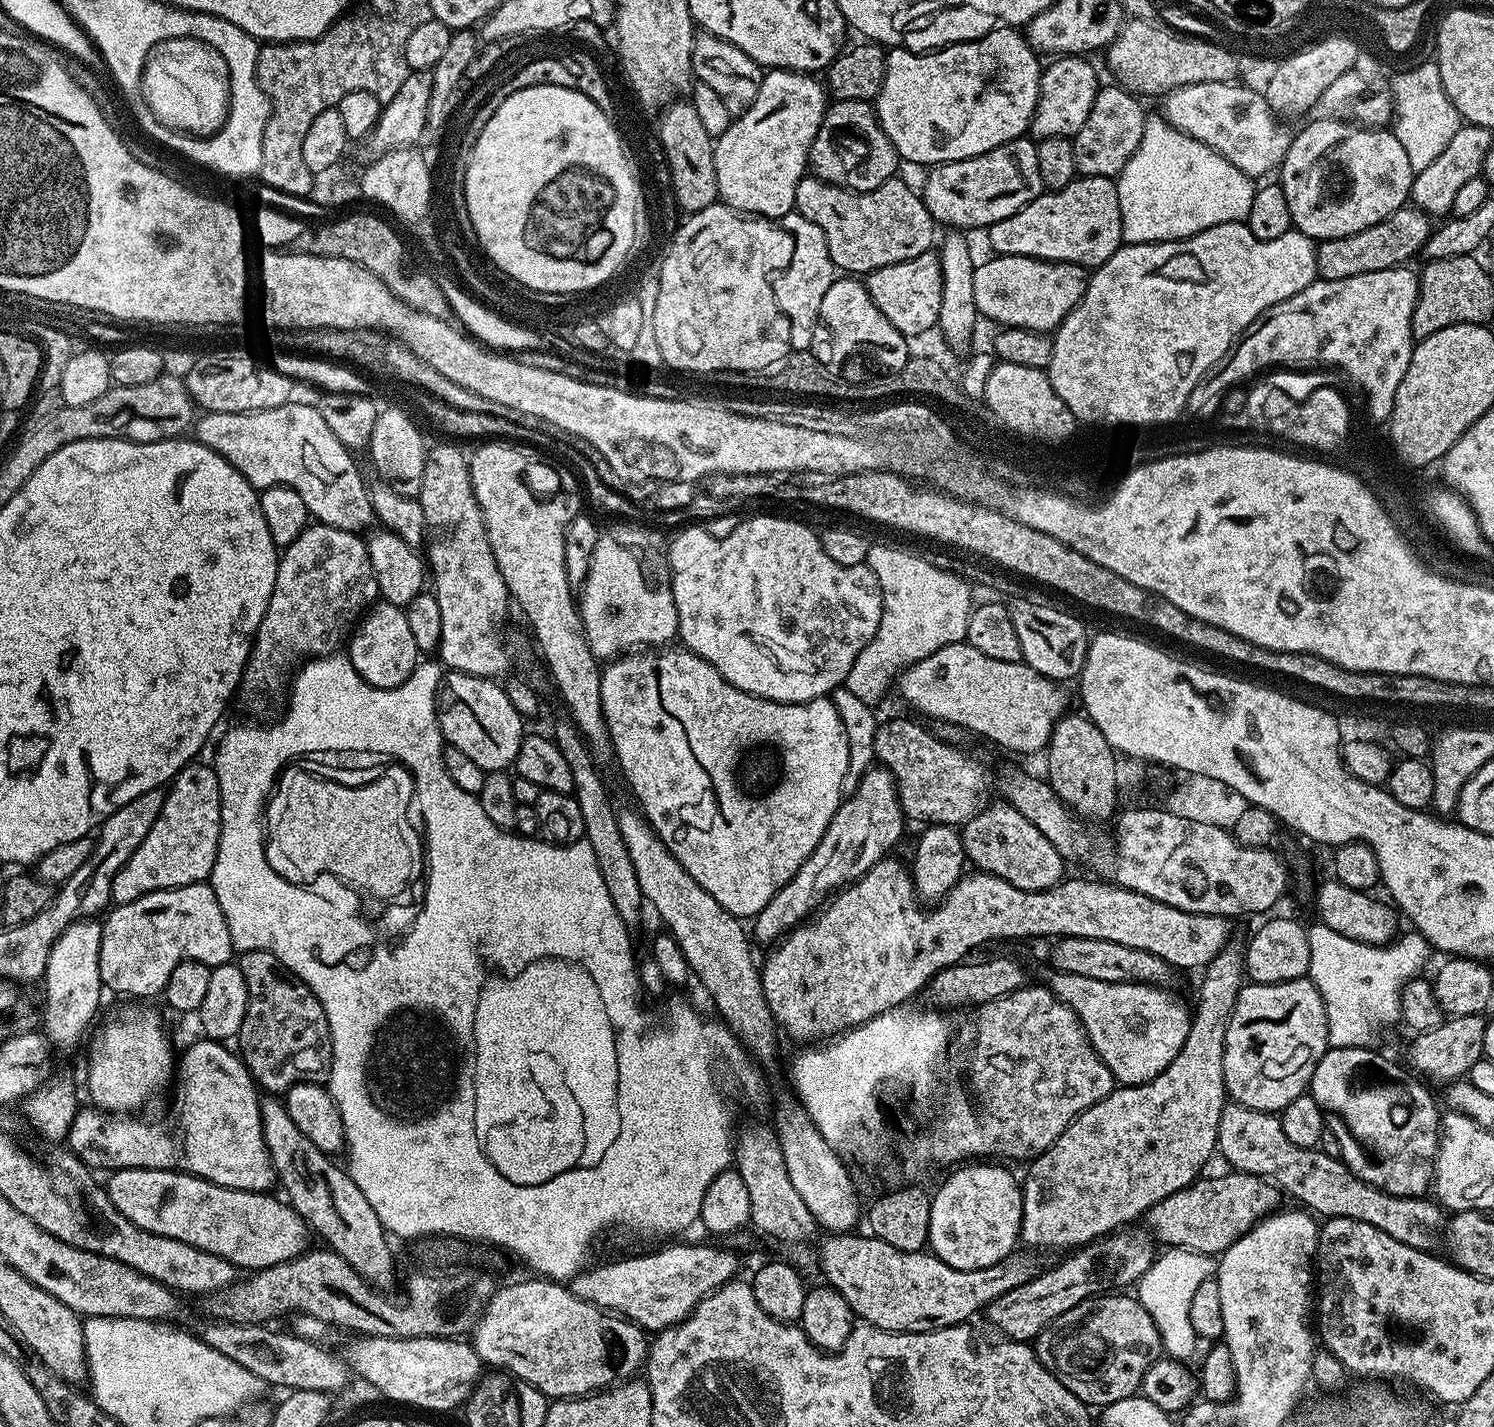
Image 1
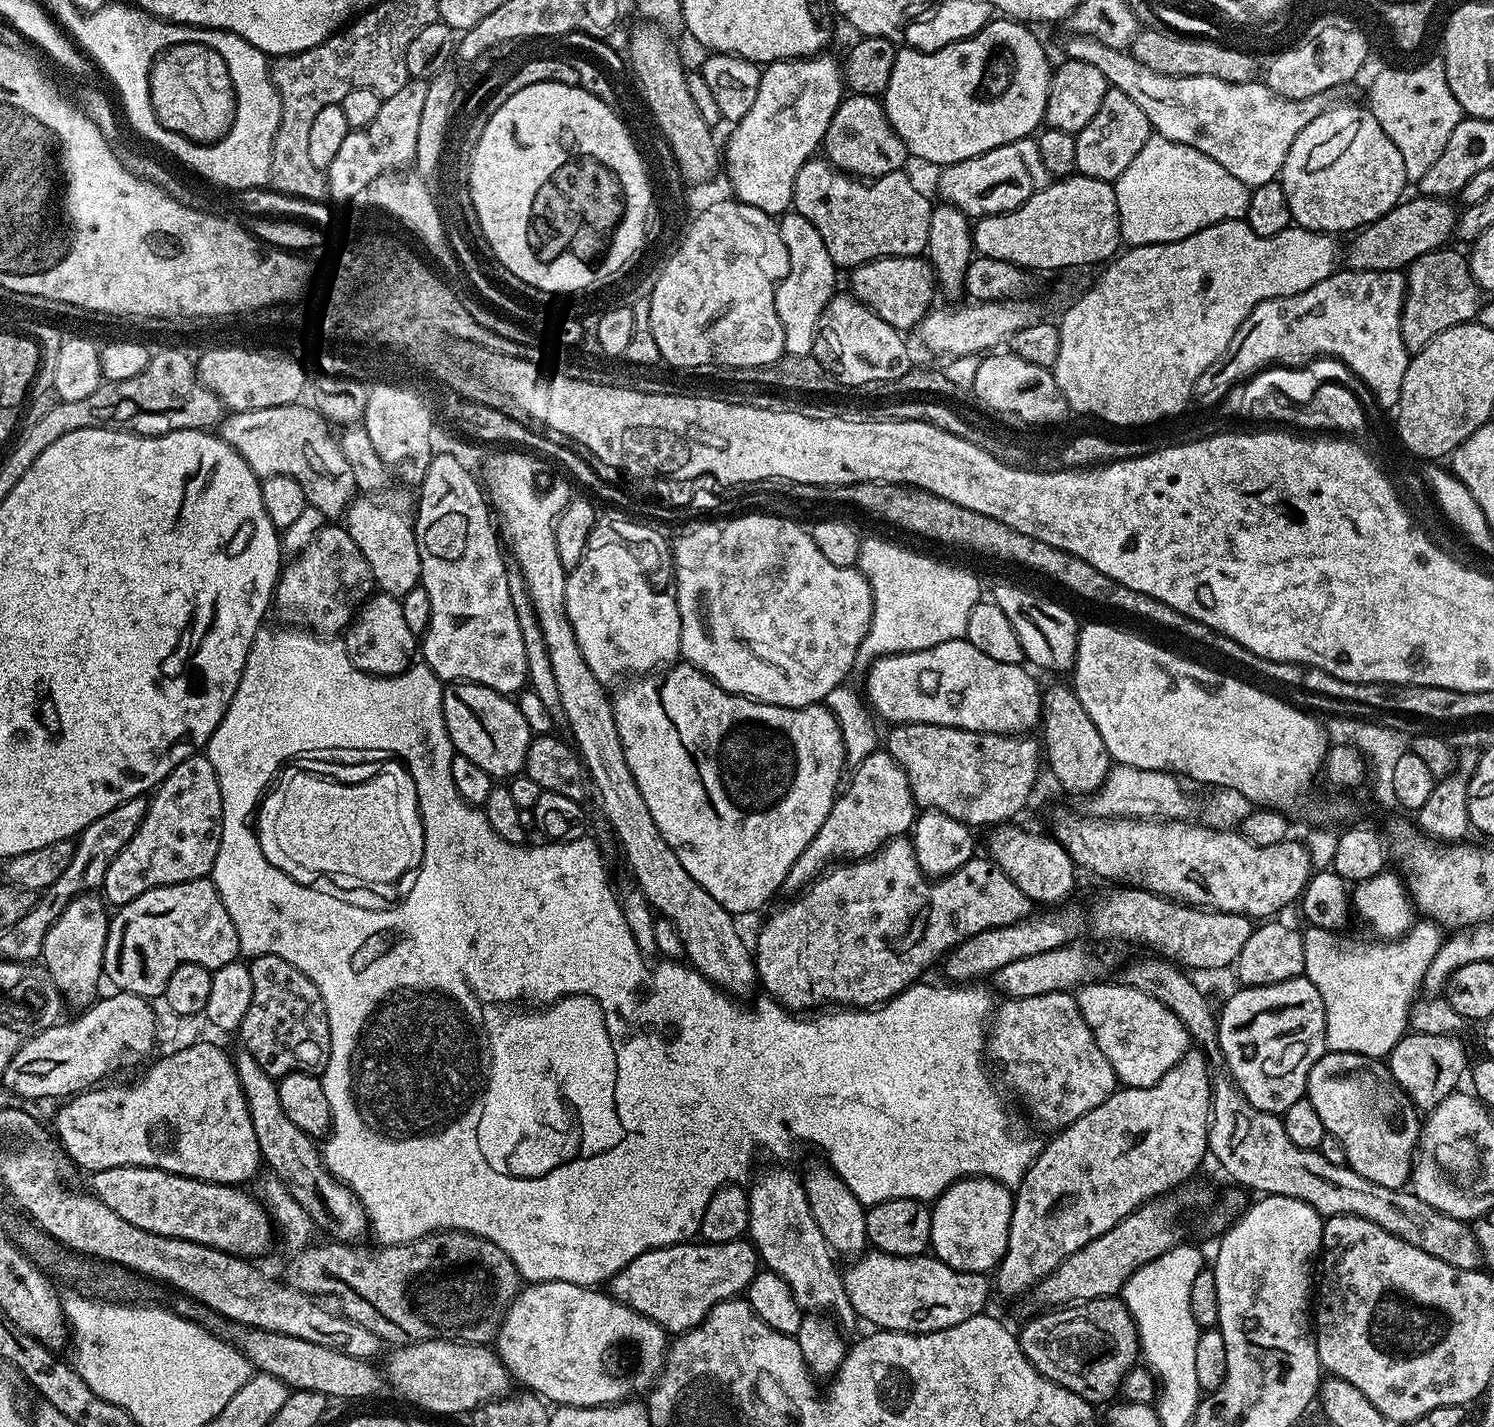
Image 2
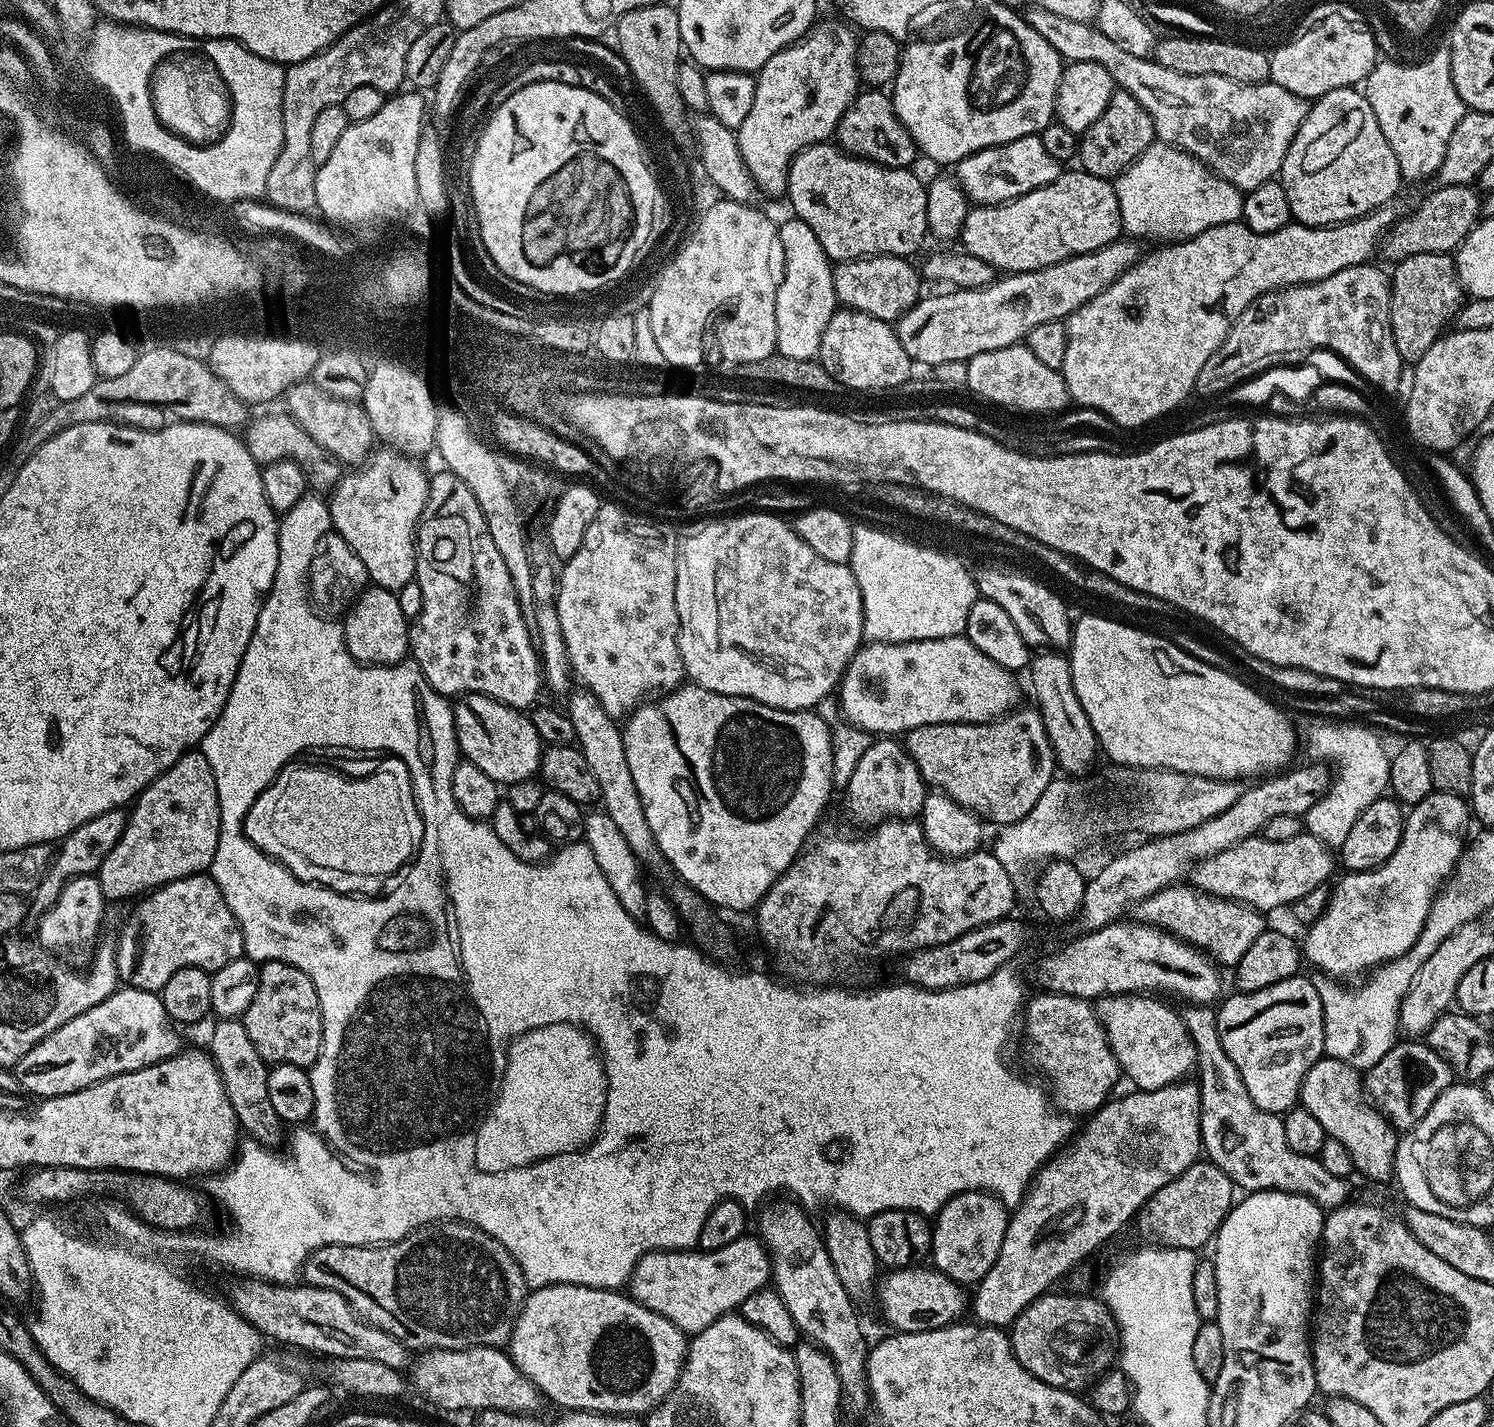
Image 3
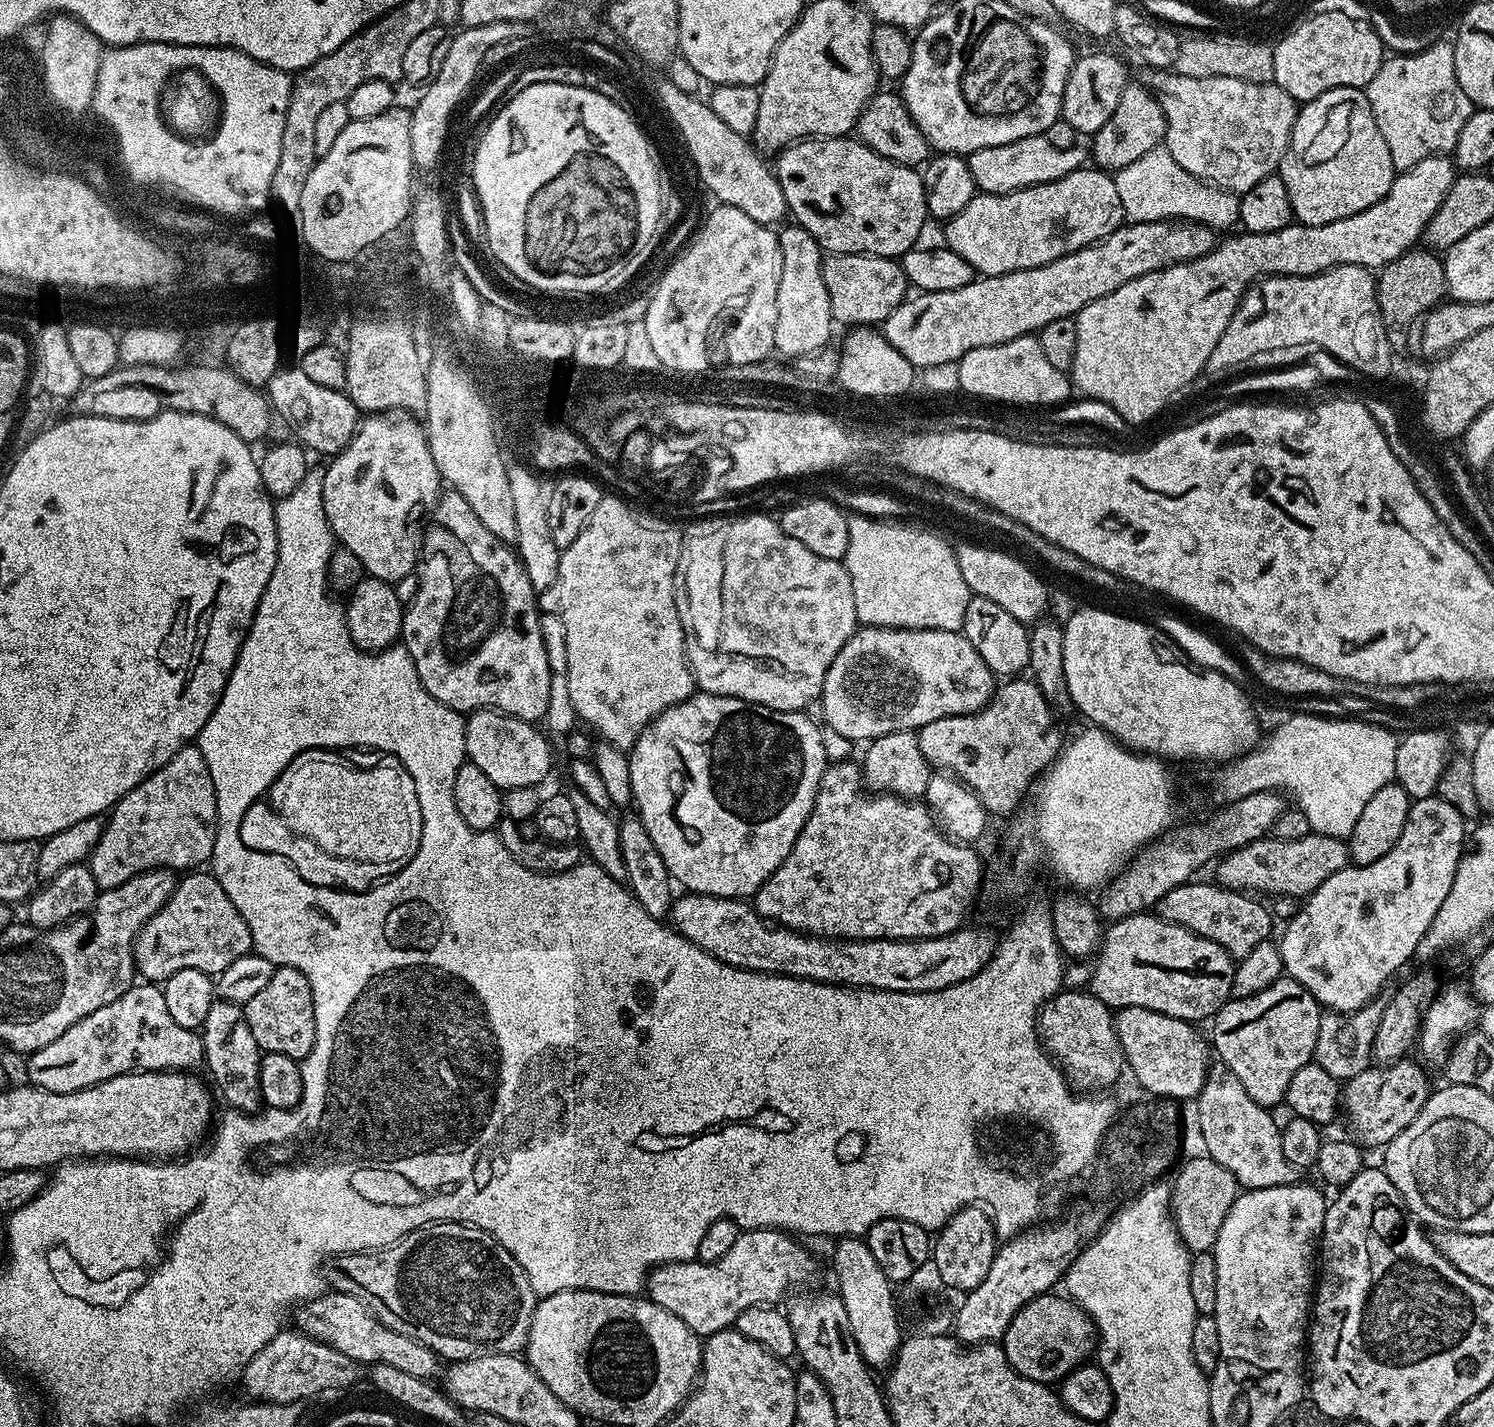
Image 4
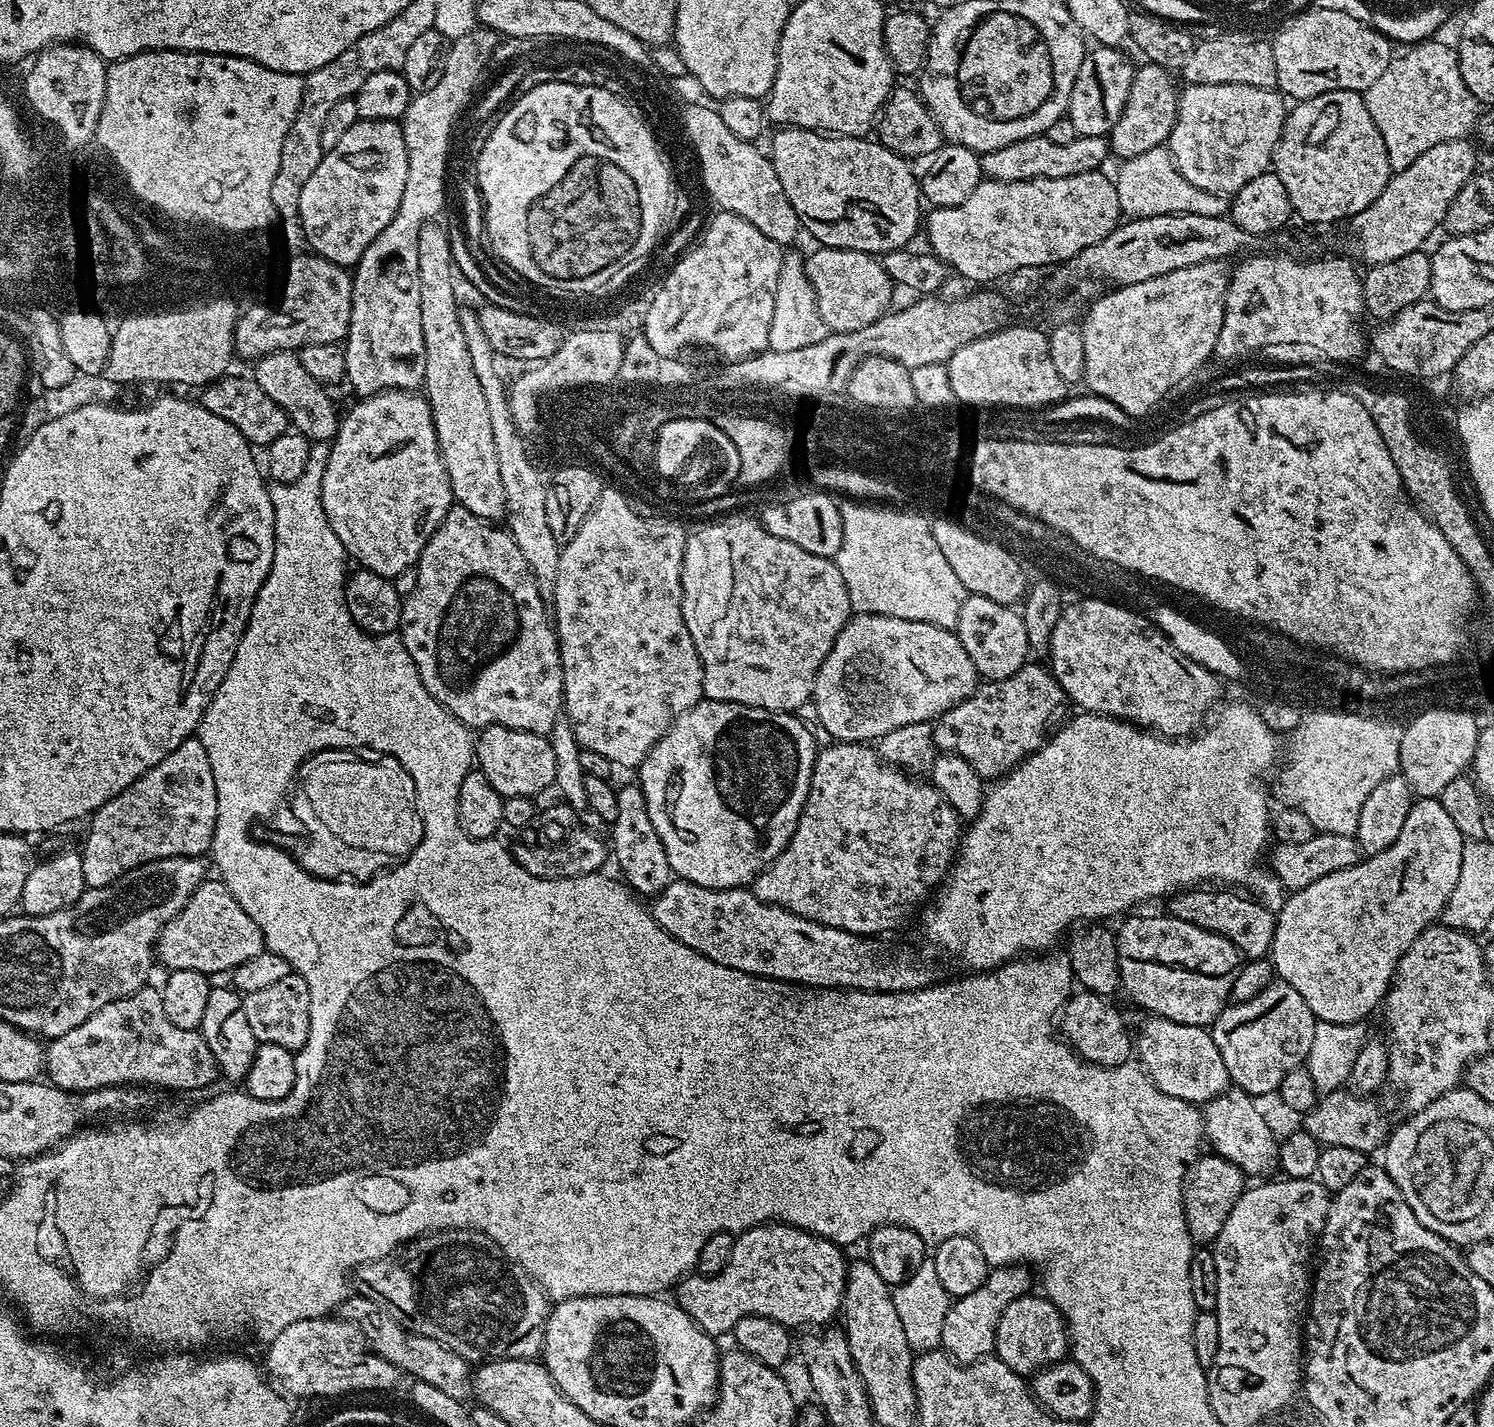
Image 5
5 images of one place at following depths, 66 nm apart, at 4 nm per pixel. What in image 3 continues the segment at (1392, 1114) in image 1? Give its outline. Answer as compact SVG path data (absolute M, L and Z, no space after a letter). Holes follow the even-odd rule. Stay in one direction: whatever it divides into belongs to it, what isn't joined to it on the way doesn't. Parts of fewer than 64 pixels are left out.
M1331 1058L1318 1059L1312 1063L1310 1070L1306 1070L1302 1078L1298 1104L1299 1107L1310 1110L1314 1118L1318 1118L1322 1130L1329 1137L1341 1135L1340 1120L1348 1123L1344 1128L1345 1137L1353 1136L1356 1140L1368 1140L1372 1136L1372 1152L1358 1152L1358 1150L1352 1152L1355 1171L1369 1176L1372 1180L1384 1180L1387 1177L1389 1179L1395 1169L1395 1153L1399 1137L1388 1120L1366 1099L1356 1076L1358 1080L1357 1069L1350 1064L1343 1064L1340 1060Z

